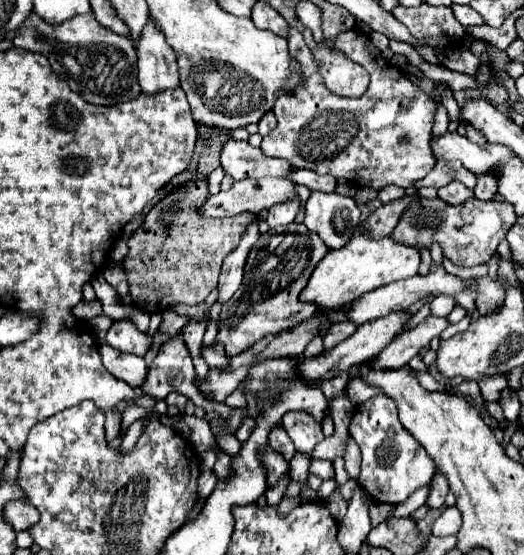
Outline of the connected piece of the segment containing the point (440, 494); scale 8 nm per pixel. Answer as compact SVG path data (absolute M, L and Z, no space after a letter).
M435 471L435 477L433 477L431 483L429 483L429 497L427 497L427 503L425 503L425 505L427 505L429 509L439 509L439 507L443 507L447 493L449 493L447 479L443 477L443 473Z

